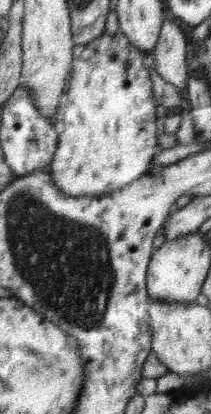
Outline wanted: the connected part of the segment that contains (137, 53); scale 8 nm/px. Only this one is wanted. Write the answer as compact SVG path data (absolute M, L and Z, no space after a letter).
M120 31L114 35L104 32L90 43L73 47L72 73L58 110L62 129L53 161L48 165L49 175L60 193L66 193L70 197L108 195L130 185L149 169L158 146L156 102L149 77L153 62L152 54L136 49Z

